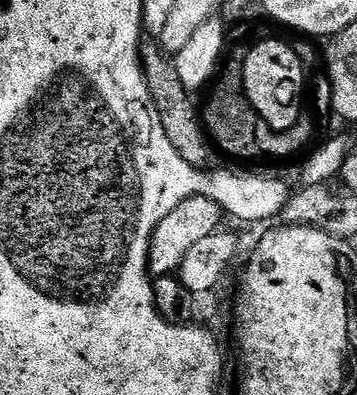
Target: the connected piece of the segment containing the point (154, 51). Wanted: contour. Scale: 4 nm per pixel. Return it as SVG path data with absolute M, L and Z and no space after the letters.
M154 36L143 37L138 46L138 55L142 61L144 80L148 84L148 92L152 96L152 104L160 116L160 124L164 124L164 136L168 136L172 148L180 156L180 160L188 160L188 164L202 168L210 158L211 143L208 141L205 126L202 125L202 116L199 103L194 103L191 91L180 84L180 76L176 72L173 61L162 49L159 39Z

